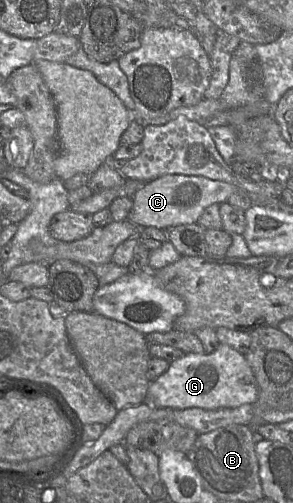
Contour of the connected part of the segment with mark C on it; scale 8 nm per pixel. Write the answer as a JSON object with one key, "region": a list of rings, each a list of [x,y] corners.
{"region":[[[165,175],[145,183],[134,194],[128,220],[140,228],[151,226],[162,230],[183,224],[194,224],[208,206],[226,202],[237,190],[239,189],[232,184],[203,176]]]}

